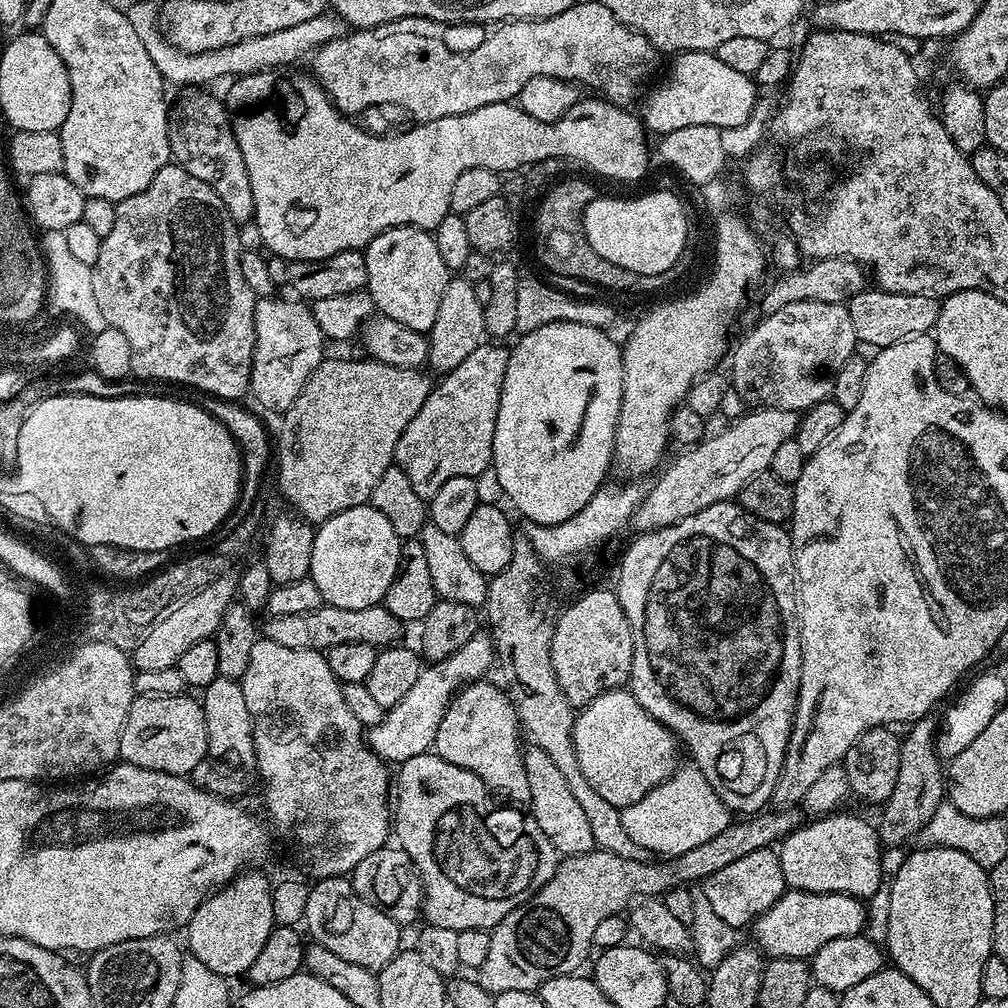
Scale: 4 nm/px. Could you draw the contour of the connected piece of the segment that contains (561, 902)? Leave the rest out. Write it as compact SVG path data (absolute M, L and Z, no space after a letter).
M784 806L779 810L772 810L776 812L768 812L769 810L761 810L755 814L749 815L747 818L740 818L737 822L729 822L726 826L726 830L722 830L722 834L714 834L714 838L710 838L710 842L702 842L702 846L694 846L694 850L686 850L686 854L681 856L673 856L665 859L664 864L654 864L655 862L649 861L630 861L629 858L619 857L618 854L593 850L586 854L578 854L577 856L563 857L557 863L556 873L554 878L550 878L550 882L546 882L546 886L542 886L535 894L527 900L526 903L520 904L514 910L510 910L510 914L506 914L506 918L502 918L502 922L498 922L496 927L491 929L490 936L490 948L487 951L486 960L482 962L478 969L478 983L490 993L505 992L506 990L526 990L527 992L536 992L543 984L550 978L558 978L559 976L573 975L584 964L584 959L588 956L588 948L593 947L592 939L594 938L594 929L597 928L600 923L611 916L619 916L627 909L634 898L639 896L659 896L663 897L672 888L679 888L685 882L702 882L710 874L714 874L714 870L722 870L722 866L730 866L730 862L738 862L738 858L746 858L746 854L750 854L754 850L762 850L763 848L772 848L779 845L783 841L785 836L788 836L792 831L800 827L802 823L802 817L796 813L791 807Z

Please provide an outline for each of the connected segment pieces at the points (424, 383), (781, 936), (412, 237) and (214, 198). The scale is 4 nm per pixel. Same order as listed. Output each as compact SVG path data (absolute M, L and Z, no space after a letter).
M326 358L323 360L314 370L314 374L310 374L310 378L302 386L298 398L294 398L294 402L279 417L280 437L277 435L274 440L274 472L276 468L276 480L280 483L280 492L284 495L285 502L292 507L289 509L294 510L295 515L302 520L308 521L313 526L323 524L334 514L342 514L342 510L350 510L354 506L362 506L371 501L372 491L378 482L378 478L382 478L382 474L387 468L393 467L396 459L398 438L402 438L402 430L406 430L406 426L410 426L414 414L418 414L418 410L422 410L422 402L426 402L426 398L432 393L434 387L434 380L431 380L433 377L427 371L419 368L390 366L386 362L378 362L371 358L363 359L332 360L332 358Z
M785 890L782 898L770 906L751 925L750 932L756 935L755 947L765 957L811 958L815 952L822 950L826 942L834 942L834 938L858 936L864 928L863 899L838 894L837 892L798 892Z
M398 226L378 234L363 254L368 275L366 291L372 297L375 311L394 318L394 322L402 322L402 326L410 326L410 330L429 332L450 279L450 269L438 254L435 235L422 228Z
M169 162L154 174L150 186L146 190L138 190L138 194L130 194L130 198L116 201L116 213L114 214L114 226L110 234L102 237L102 251L98 254L98 262L90 265L92 270L92 281L94 282L94 302L98 302L98 310L102 310L102 318L105 325L114 330L120 330L126 334L130 342L130 366L131 375L141 380L166 380L173 386L189 384L197 388L200 394L218 396L221 400L239 401L240 396L247 397L250 389L250 374L252 373L252 355L254 354L254 310L256 309L257 297L246 286L246 278L242 278L242 266L240 265L240 254L242 245L236 237L238 225L230 218L226 206L222 206L222 198L206 186L194 174L186 174L182 166L175 162Z

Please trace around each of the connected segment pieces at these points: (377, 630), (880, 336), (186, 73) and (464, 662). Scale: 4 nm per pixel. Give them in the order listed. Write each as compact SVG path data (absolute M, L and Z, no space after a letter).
M321 606L306 614L286 614L265 619L262 624L263 639L278 642L278 646L290 646L290 650L314 650L327 653L342 642L366 642L377 650L395 645L400 636L402 622L394 618L382 606L366 610L342 610L331 606Z
M865 290L854 294L847 302L850 323L861 345L869 344L872 350L890 346L907 336L922 336L931 333L938 322L941 301L935 296L922 294L894 294L879 290Z
M136 4L126 12L129 22L134 26L138 38L142 38L142 46L146 46L146 54L150 54L150 62L158 66L161 76L169 85L188 84L184 86L208 86L211 80L220 80L223 76L235 78L249 76L254 72L283 69L283 64L292 64L303 56L315 54L326 42L345 35L346 25L339 16L325 14L318 18L310 18L298 26L290 26L286 30L274 30L274 34L258 34L258 38L246 38L242 42L234 42L225 48L209 52L183 52L164 39L158 23L158 8L152 4Z
M481 630L473 634L470 642L454 650L454 654L431 666L421 667L418 682L410 686L406 698L387 709L382 722L369 729L366 739L372 751L390 764L401 764L429 751L435 745L438 726L445 717L452 697L465 684L480 682L487 677L484 675L492 668L492 656L494 660L493 638L487 631Z

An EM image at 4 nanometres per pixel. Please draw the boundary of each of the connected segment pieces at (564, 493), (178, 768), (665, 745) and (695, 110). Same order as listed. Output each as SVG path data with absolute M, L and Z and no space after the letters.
M556 321L538 326L532 332L523 333L516 345L511 345L506 366L506 378L502 386L502 398L498 406L498 418L494 430L494 442L492 443L491 471L496 471L496 480L500 483L502 491L508 495L508 500L521 512L525 521L540 524L552 524L565 522L578 511L582 510L588 502L596 496L596 492L605 483L604 475L608 468L613 467L614 453L616 450L616 427L618 426L618 414L622 406L622 382L624 381L624 358L619 343L608 337L609 333L603 328L584 326L579 322Z
M191 695L183 696L136 696L126 714L126 722L120 735L119 759L146 770L158 770L162 774L187 777L198 762L209 755L208 727L204 710L199 699L191 700Z
M628 690L603 692L598 698L591 700L586 707L579 709L573 726L573 742L586 780L598 794L619 810L646 798L646 794L654 790L654 786L658 786L667 776L671 776L678 767L676 737L672 735L670 729L662 726L650 714L646 714L646 710L638 706L638 702Z
M686 51L677 53L664 81L647 93L641 121L647 131L661 136L683 126L714 126L721 130L740 127L751 115L758 97L758 86L753 77L731 69L715 53Z

